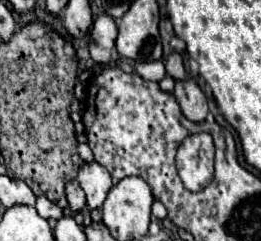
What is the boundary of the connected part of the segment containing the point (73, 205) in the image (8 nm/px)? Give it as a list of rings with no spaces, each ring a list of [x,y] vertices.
[[[70,181],[66,185],[66,199],[72,211],[82,211],[86,207],[86,195],[82,191],[82,187],[78,185],[78,181]]]

